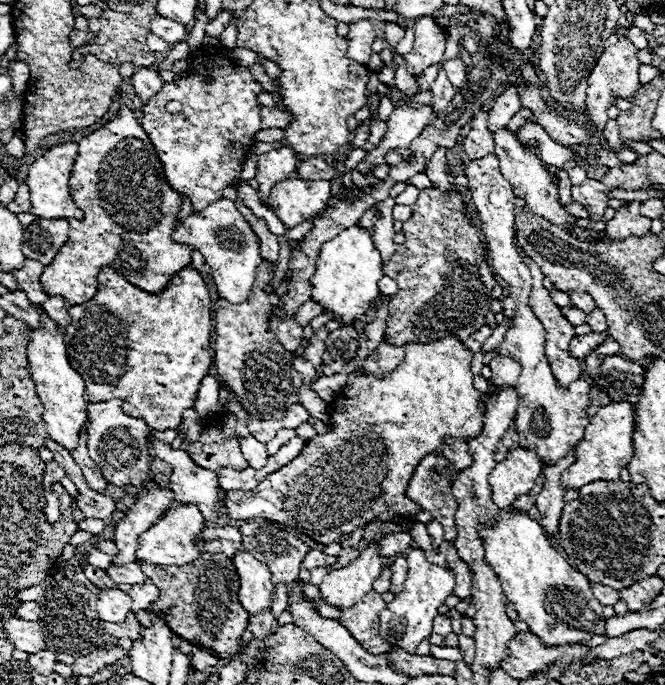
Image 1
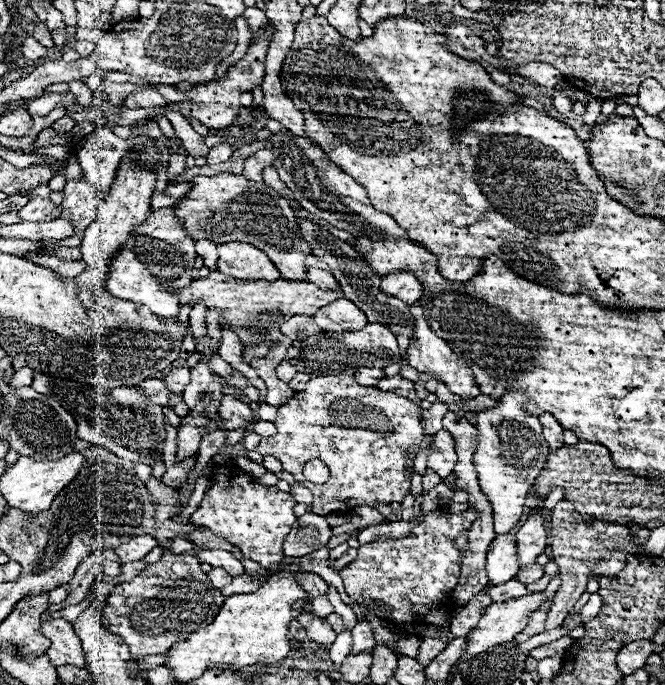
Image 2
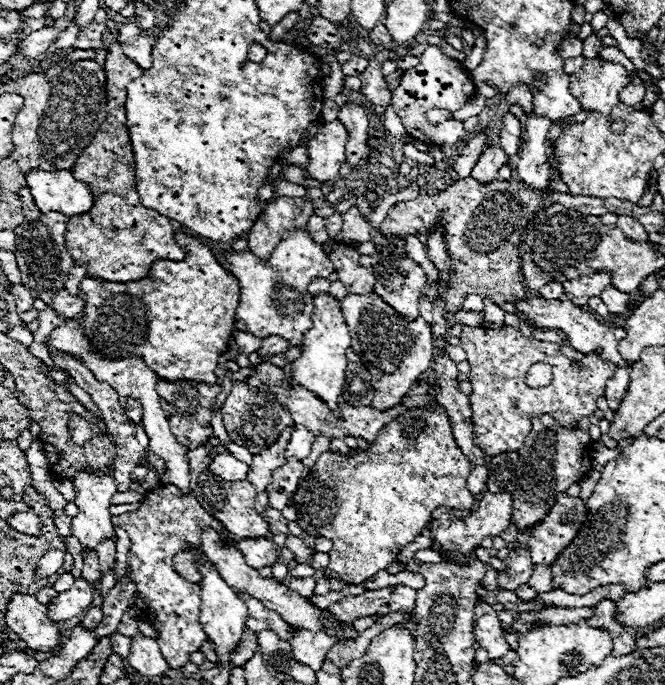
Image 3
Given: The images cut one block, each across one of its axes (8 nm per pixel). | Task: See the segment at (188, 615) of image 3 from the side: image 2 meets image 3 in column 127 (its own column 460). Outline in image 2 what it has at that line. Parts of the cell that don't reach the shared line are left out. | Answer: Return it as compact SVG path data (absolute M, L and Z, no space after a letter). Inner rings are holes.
M476 510L460 514L430 512L426 518L412 528L410 536L402 540L378 540L362 544L354 562L340 570L344 578L346 594L352 600L366 602L376 600L392 610L392 618L406 634L420 638L418 662L428 666L454 638L448 630L452 606L452 590L460 576L460 554L454 548L454 538L462 530L468 530L476 520Z

